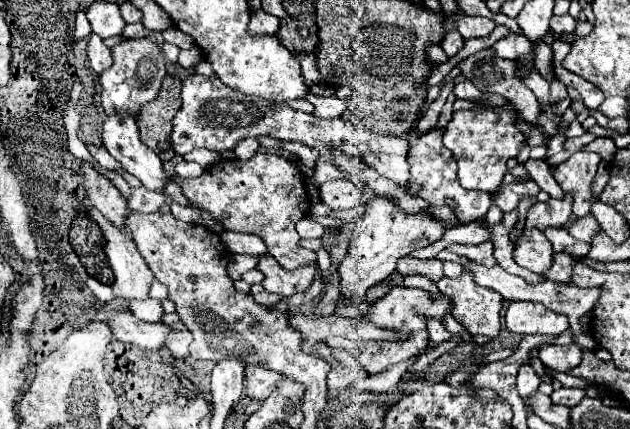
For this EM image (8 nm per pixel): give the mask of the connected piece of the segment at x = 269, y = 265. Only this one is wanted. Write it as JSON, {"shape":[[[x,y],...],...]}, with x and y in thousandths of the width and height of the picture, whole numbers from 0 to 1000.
{"shape":[[[427,590],[411,604],[408,627],[421,641],[417,669],[427,683],[440,683],[446,692],[462,692],[468,683],[481,683],[497,660],[497,646],[500,646],[500,618],[456,632]]]}

